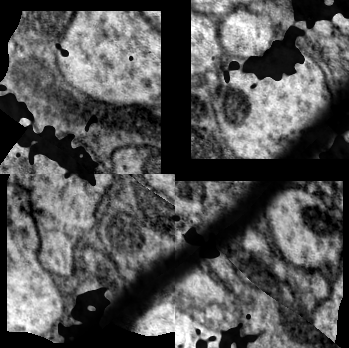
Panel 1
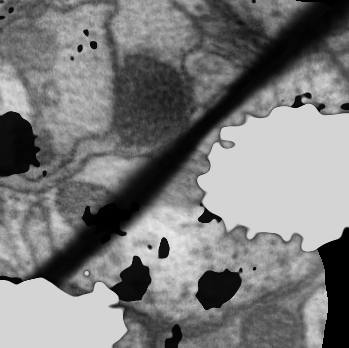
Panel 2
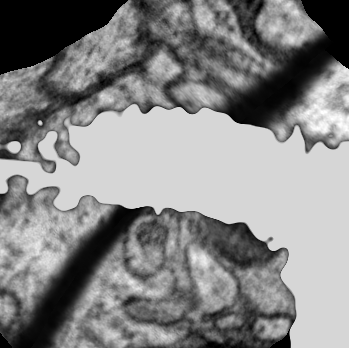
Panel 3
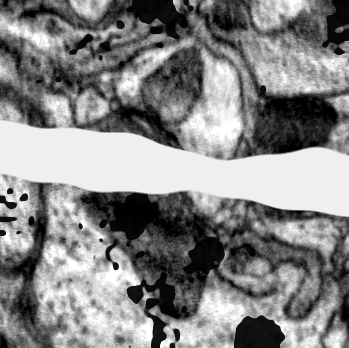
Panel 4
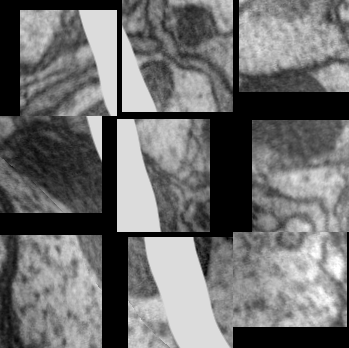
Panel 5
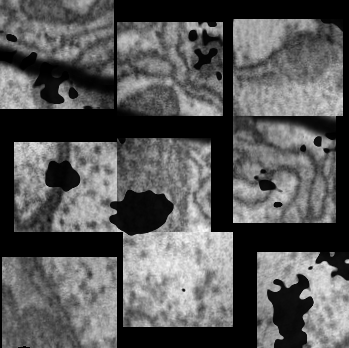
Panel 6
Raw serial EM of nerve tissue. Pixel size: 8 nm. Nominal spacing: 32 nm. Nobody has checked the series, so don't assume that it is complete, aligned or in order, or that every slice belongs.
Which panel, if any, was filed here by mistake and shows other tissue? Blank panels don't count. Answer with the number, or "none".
1

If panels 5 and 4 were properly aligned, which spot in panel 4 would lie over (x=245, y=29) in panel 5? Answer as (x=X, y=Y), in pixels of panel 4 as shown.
(x=275, y=55)

